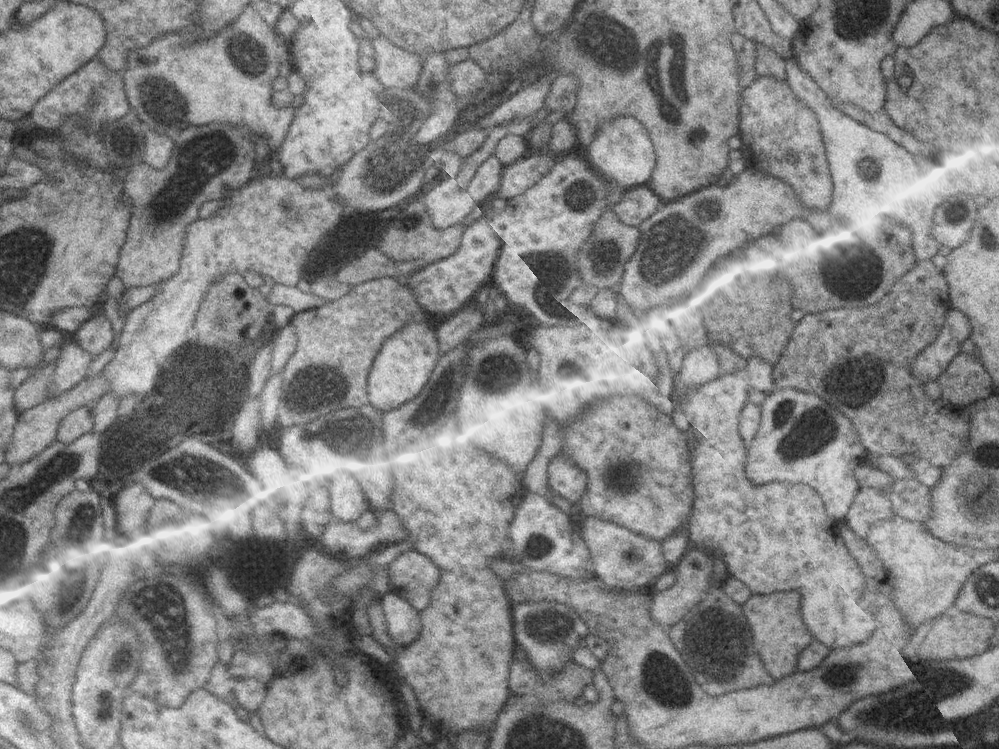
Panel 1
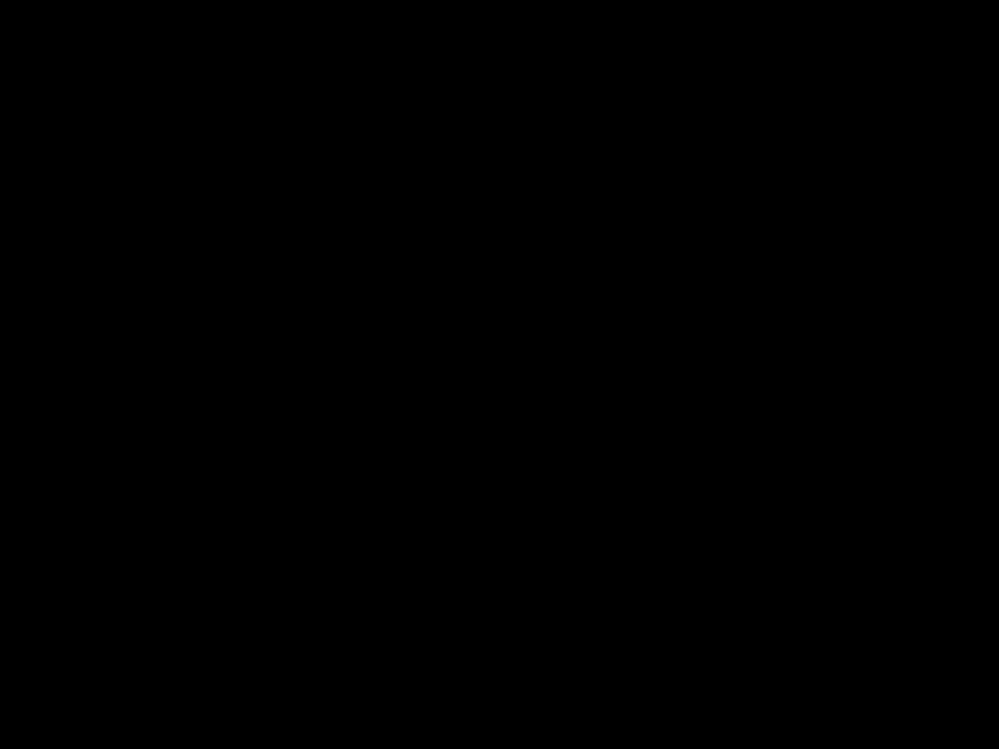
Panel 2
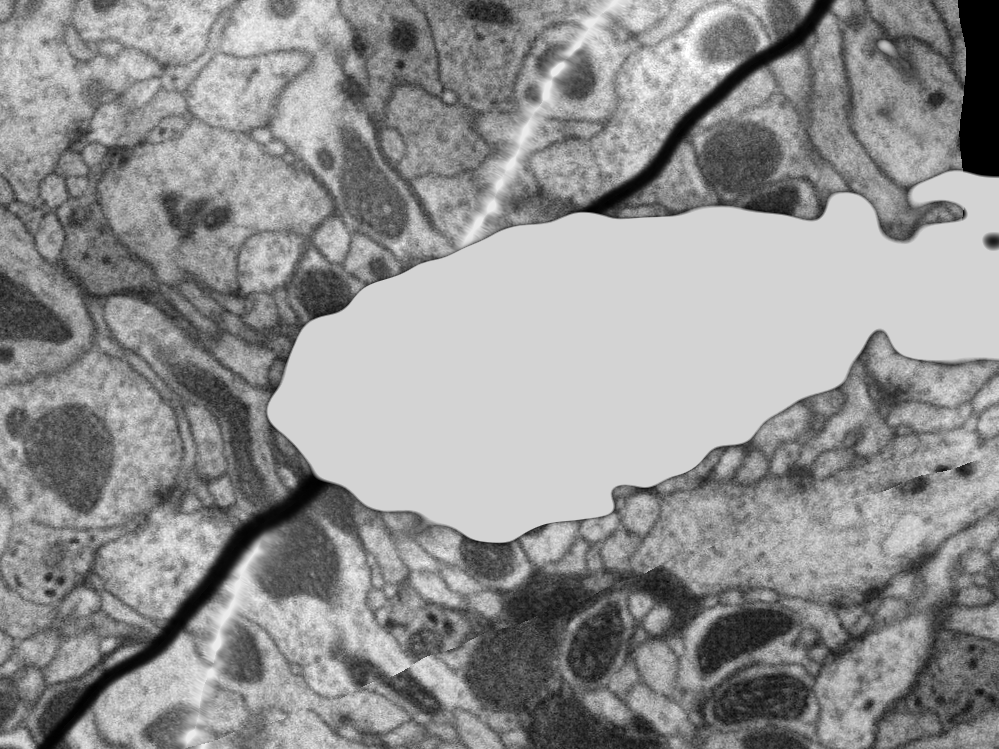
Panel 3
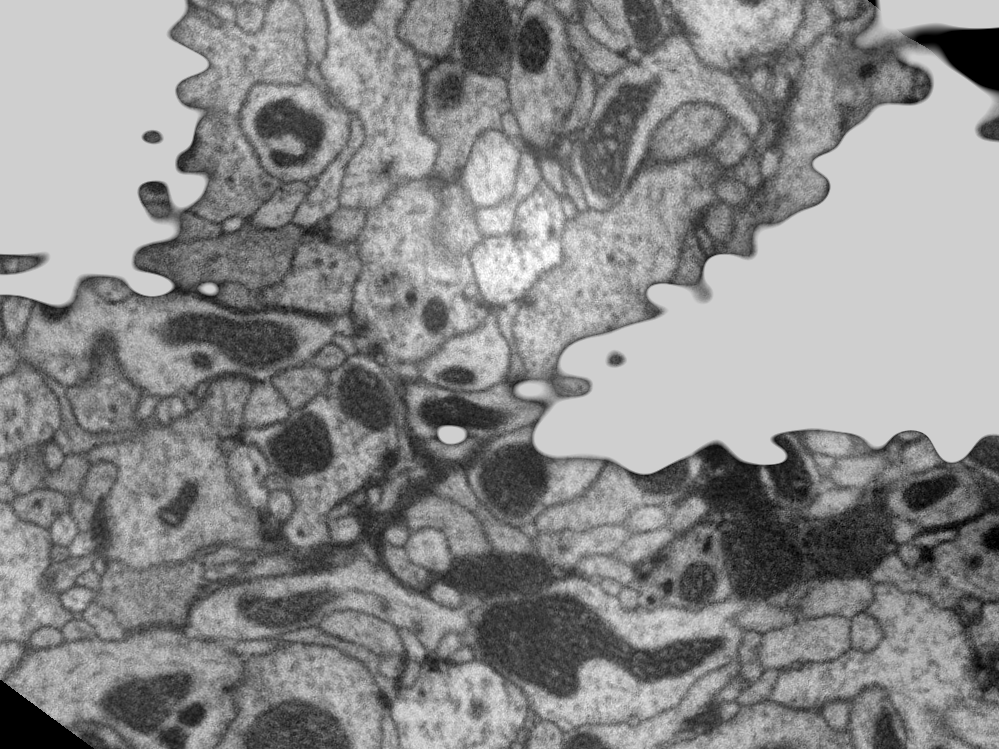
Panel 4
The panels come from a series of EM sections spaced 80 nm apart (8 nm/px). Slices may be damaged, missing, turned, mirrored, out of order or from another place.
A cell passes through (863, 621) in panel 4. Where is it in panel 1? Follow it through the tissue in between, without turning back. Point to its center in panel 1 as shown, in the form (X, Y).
(36, 389)

